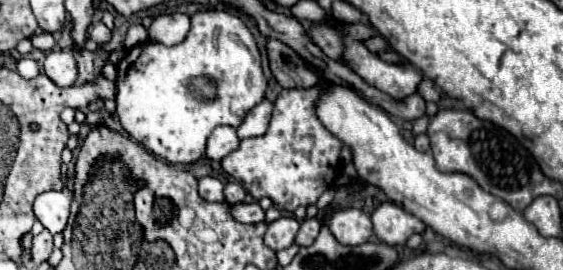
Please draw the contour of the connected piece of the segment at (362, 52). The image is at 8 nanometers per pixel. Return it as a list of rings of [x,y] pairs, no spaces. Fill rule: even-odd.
[[[364,23],[344,25],[342,35],[344,35],[344,45],[346,45],[346,49],[344,49],[344,63],[346,63],[354,73],[358,73],[368,85],[372,85],[372,87],[376,87],[376,89],[388,93],[388,95],[394,97],[394,99],[404,99],[404,97],[416,93],[418,83],[420,83],[420,79],[422,79],[422,73],[420,73],[418,69],[414,69],[412,65],[408,65],[408,63],[400,63],[400,65],[384,63],[378,55],[370,53],[368,47],[364,45],[364,39],[368,39],[368,37],[374,35],[374,33],[370,31],[370,27],[366,27]]]

